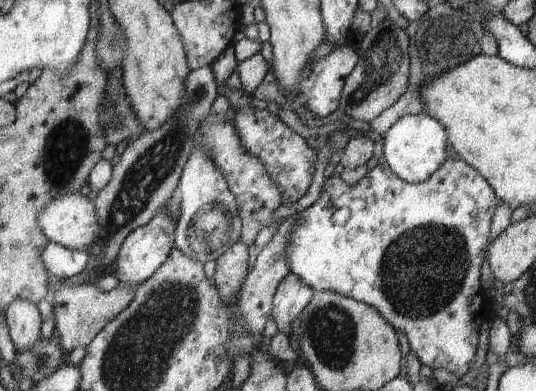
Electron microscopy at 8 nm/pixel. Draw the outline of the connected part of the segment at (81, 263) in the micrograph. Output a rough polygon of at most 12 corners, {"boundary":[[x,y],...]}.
{"boundary":[[49,241],[41,259],[60,280],[80,274],[89,254]]}

